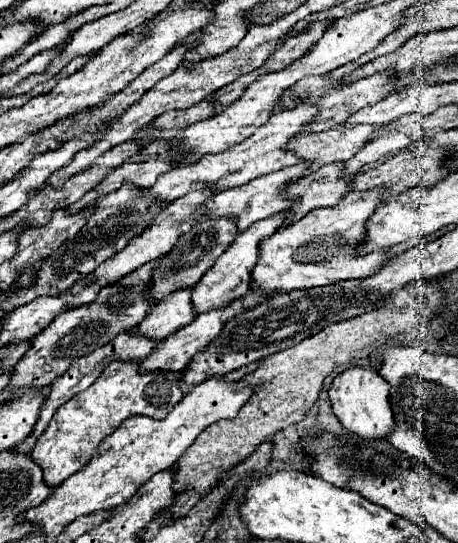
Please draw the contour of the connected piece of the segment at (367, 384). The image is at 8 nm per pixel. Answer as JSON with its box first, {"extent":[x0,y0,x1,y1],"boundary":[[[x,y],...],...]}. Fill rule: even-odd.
{"extent":[329,367,393,439],"boundary":[[[349,367],[339,373],[329,387],[329,401],[333,405],[333,413],[339,417],[345,429],[359,437],[377,439],[387,437],[393,427],[393,413],[389,405],[389,383],[369,367]]]}

